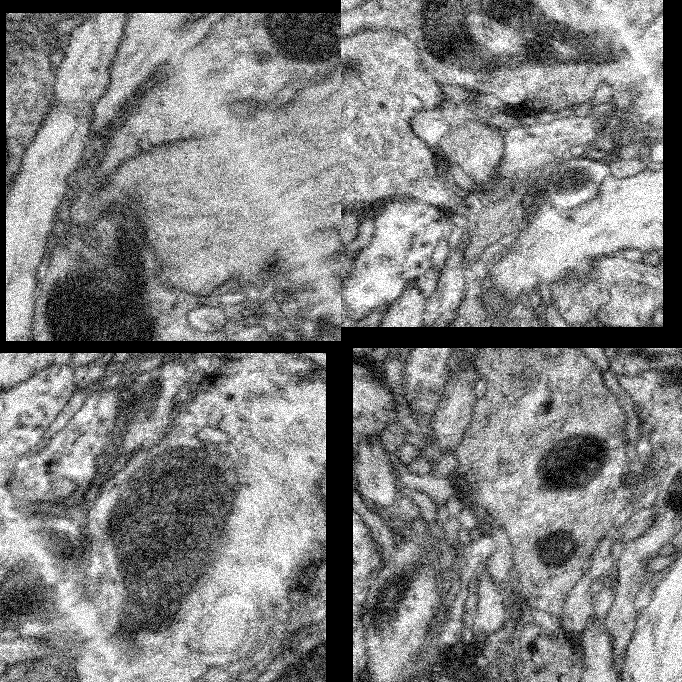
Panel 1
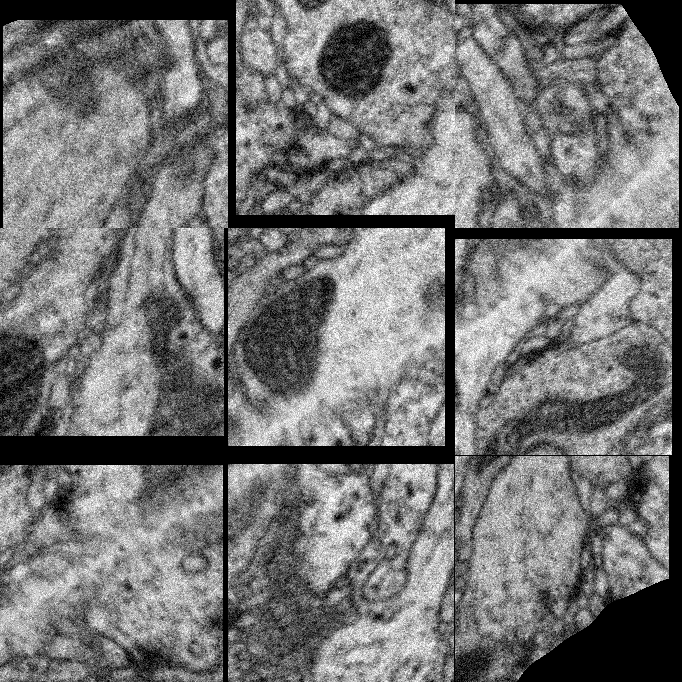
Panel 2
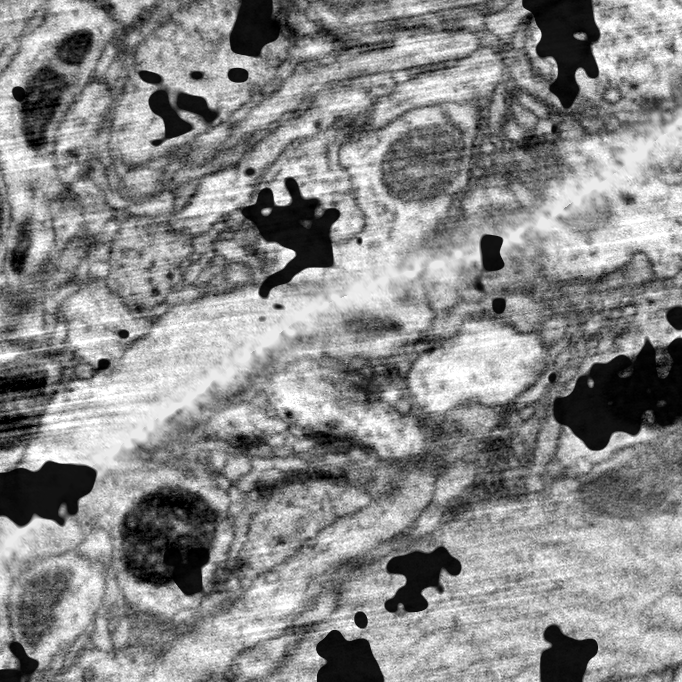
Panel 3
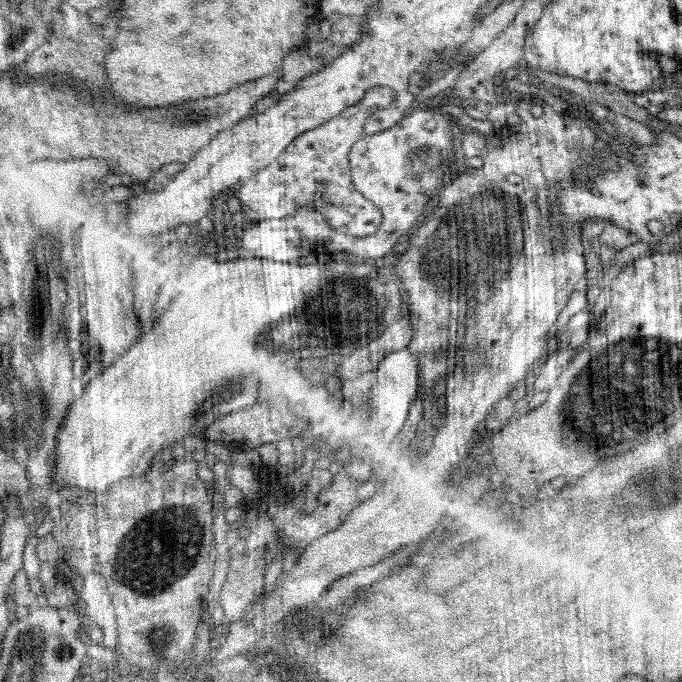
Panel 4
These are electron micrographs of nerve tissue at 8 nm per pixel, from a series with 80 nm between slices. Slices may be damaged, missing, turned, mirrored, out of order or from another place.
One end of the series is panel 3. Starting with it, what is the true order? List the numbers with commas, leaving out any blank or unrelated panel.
3, 4, 2, 1

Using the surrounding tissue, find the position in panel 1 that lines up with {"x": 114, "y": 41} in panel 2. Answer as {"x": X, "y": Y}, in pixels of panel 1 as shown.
{"x": 66, "y": 282}

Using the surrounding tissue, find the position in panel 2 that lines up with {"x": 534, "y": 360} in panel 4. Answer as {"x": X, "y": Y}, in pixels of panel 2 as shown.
{"x": 82, "y": 390}

